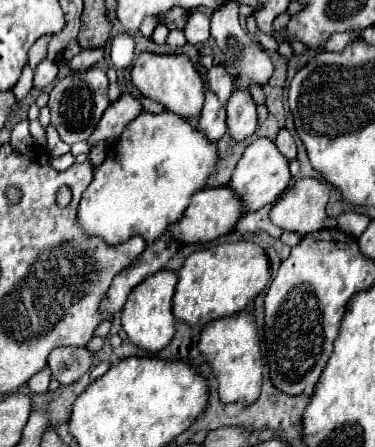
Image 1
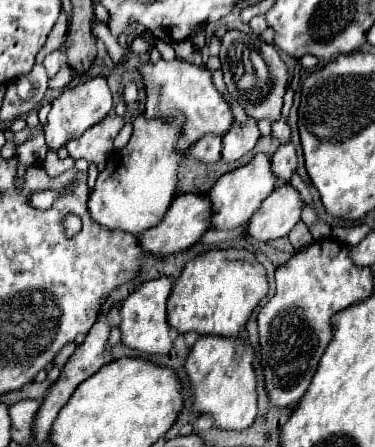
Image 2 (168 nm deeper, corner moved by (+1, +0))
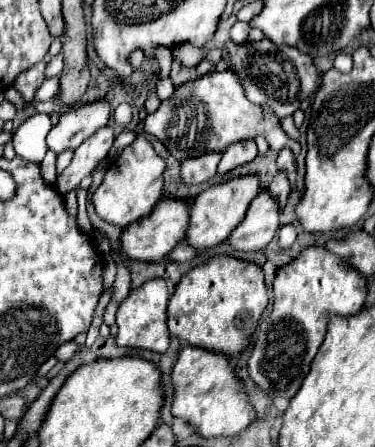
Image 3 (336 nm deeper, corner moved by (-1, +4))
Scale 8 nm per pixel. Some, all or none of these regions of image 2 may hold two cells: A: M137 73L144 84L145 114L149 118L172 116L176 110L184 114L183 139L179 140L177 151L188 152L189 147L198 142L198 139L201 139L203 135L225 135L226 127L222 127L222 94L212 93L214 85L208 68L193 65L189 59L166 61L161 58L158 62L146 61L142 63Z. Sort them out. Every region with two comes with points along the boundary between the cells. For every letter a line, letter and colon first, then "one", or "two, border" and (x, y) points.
A: one

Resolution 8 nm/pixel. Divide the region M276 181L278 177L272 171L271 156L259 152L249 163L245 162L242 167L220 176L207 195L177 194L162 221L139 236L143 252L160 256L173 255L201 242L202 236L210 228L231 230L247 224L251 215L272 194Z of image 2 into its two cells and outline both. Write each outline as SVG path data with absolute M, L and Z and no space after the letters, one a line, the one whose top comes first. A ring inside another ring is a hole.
M265 152L256 153L249 163L220 176L207 194L213 209L212 228L231 230L250 222L251 215L274 191L276 181L278 177L272 171L271 156Z
M177 194L177 198L172 201L166 215L158 225L147 229L140 235L138 241L143 252L169 256L173 253L180 253L189 249L194 244L201 242L202 236L212 228L213 209L211 201L207 195L200 194Z

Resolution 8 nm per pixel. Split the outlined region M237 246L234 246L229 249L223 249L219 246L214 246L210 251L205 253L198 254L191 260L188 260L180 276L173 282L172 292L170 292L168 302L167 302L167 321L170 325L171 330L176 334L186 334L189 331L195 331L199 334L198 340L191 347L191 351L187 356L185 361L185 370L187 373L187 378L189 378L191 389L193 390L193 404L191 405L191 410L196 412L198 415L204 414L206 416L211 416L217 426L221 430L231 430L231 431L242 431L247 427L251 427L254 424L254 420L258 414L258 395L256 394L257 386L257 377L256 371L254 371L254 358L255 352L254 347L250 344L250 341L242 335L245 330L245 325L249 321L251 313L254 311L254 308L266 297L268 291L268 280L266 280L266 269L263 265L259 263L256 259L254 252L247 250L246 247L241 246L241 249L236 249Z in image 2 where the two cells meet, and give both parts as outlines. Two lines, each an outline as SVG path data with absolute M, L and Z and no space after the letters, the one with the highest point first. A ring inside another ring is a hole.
M214 246L210 251L198 254L188 260L180 276L173 282L167 302L167 321L171 330L176 334L186 334L195 331L199 335L219 335L223 338L237 338L245 330L254 308L266 297L268 291L268 280L266 280L266 269L256 259L254 252L241 246L223 249Z
M239 334L237 338L199 335L185 361L185 370L193 390L191 410L211 416L221 430L242 431L254 424L258 414L257 377L254 371L254 347Z

